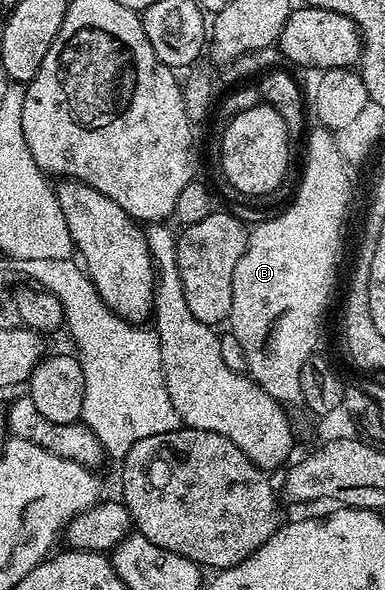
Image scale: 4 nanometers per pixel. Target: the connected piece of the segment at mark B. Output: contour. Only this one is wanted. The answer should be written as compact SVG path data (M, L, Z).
M324 127L310 132L309 146L305 149L305 170L301 173L301 186L293 202L282 213L261 221L248 230L249 242L245 244L235 275L231 279L231 311L228 328L243 346L249 364L247 373L257 386L283 406L300 406L301 372L303 363L314 356L317 336L321 333L321 316L329 305L329 292L337 277L337 252L341 249L341 228L345 225L345 211L349 205L349 173L336 136Z

